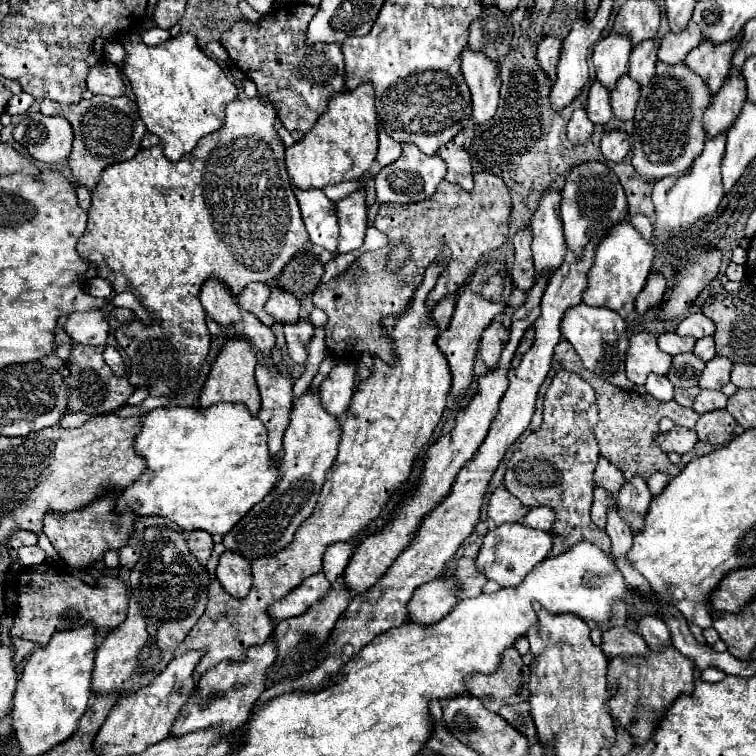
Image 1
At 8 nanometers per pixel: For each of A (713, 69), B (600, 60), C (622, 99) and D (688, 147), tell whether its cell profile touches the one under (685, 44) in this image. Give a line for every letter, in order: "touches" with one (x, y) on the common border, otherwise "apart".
A: touches (692, 48)
B: apart
C: apart
D: touches (671, 65)

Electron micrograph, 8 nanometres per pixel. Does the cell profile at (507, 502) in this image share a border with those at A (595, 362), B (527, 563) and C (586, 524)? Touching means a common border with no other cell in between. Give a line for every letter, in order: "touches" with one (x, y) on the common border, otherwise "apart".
A: apart
B: touches (508, 522)
C: touches (516, 497)

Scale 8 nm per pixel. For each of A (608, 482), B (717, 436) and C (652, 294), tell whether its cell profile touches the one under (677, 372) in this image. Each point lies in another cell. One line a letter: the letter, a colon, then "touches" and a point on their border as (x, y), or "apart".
A: apart
B: apart
C: apart

